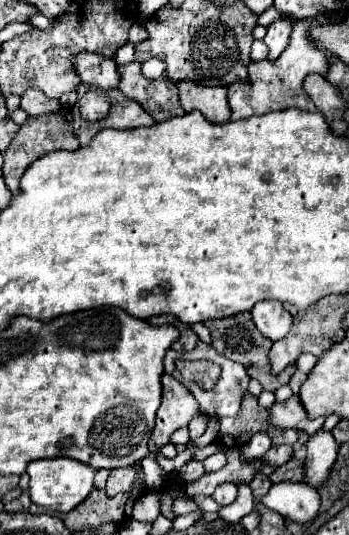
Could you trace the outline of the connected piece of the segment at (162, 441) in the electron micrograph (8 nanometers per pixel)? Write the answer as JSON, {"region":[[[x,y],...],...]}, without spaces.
{"region":[[[165,374],[163,376],[163,402],[157,410],[157,424],[149,440],[149,450],[153,452],[169,444],[171,434],[177,428],[187,426],[189,420],[197,414],[199,414],[199,404],[195,402],[193,394],[181,382]]]}

